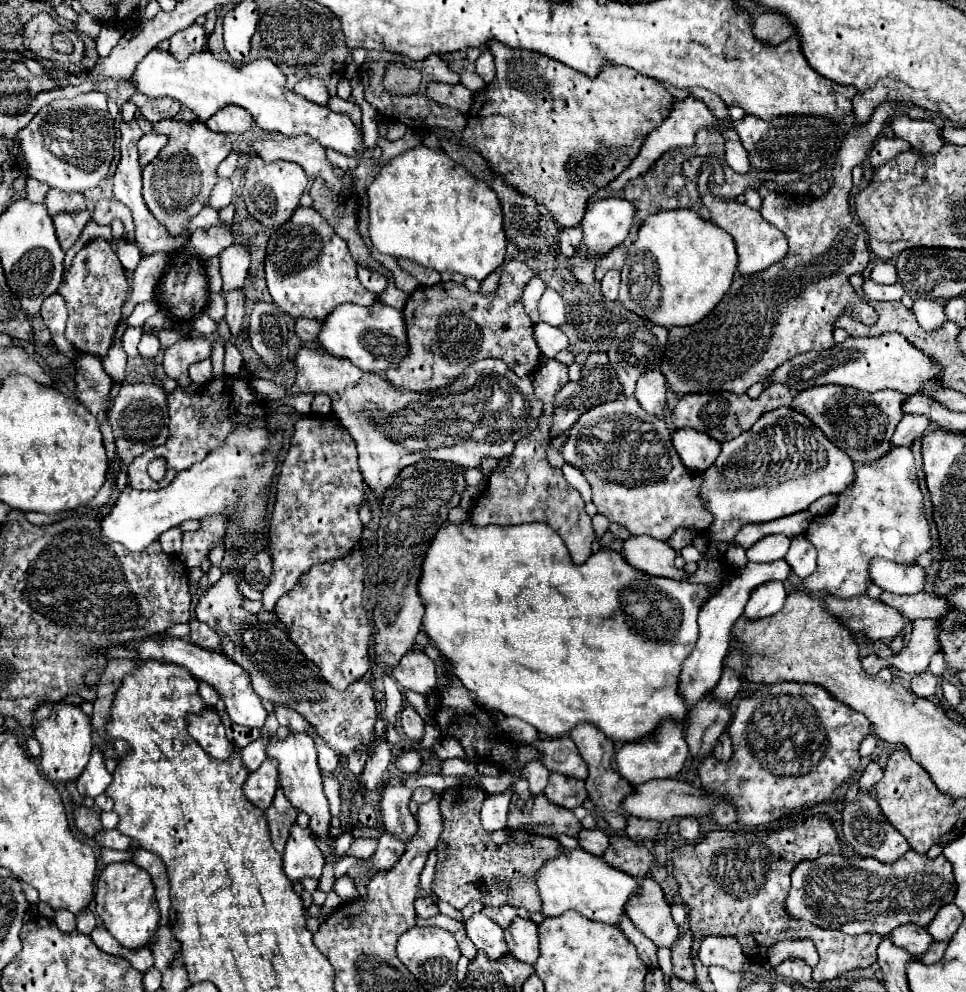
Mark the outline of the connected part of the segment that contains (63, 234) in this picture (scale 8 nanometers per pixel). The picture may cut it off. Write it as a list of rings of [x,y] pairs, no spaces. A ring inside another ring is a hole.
[[[78,212],[78,214],[60,214],[54,218],[54,226],[56,226],[56,234],[58,234],[58,242],[64,250],[68,250],[82,234],[84,226],[90,220],[90,212]]]

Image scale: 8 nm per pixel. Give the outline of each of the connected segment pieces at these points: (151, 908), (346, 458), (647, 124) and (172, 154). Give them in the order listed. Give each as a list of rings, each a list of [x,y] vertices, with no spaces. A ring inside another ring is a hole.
[[[134,862],[110,864],[102,870],[96,884],[96,912],[102,918],[106,930],[128,950],[138,950],[150,944],[154,936],[160,912],[154,898],[154,884],[148,872],[142,872]]]
[[[310,416],[310,418],[302,418],[302,420],[298,420],[296,422],[296,432],[294,432],[294,436],[292,436],[292,440],[290,440],[290,448],[288,448],[288,454],[286,454],[286,460],[282,462],[282,468],[280,468],[280,476],[278,476],[278,484],[276,484],[276,504],[274,504],[274,512],[272,512],[272,524],[270,524],[270,536],[272,536],[272,540],[268,540],[268,546],[270,546],[270,554],[272,554],[272,558],[274,558],[274,572],[272,572],[272,578],[270,578],[270,584],[264,588],[264,592],[262,592],[262,606],[264,606],[264,610],[266,612],[274,612],[274,604],[276,604],[276,600],[280,598],[280,596],[284,596],[284,594],[288,594],[294,586],[296,586],[296,582],[298,582],[298,578],[304,574],[304,572],[308,572],[314,564],[324,564],[324,562],[328,562],[328,560],[338,560],[338,558],[344,558],[354,546],[356,546],[356,542],[360,540],[360,534],[362,534],[362,522],[360,522],[360,518],[358,518],[358,506],[360,506],[360,502],[364,500],[364,494],[366,494],[366,484],[364,484],[364,480],[362,480],[362,476],[358,474],[358,452],[356,452],[356,444],[354,444],[354,440],[350,438],[350,434],[344,430],[344,426],[338,422],[334,422],[336,418],[334,416],[320,416],[320,418],[316,418],[316,416]]]
[[[492,42],[490,50],[496,62],[496,80],[474,94],[474,104],[462,138],[472,150],[482,154],[490,168],[504,180],[520,176],[524,156],[536,156],[536,152],[544,152],[544,148],[552,148],[552,144],[560,140],[560,144],[568,148],[568,172],[572,172],[580,184],[596,180],[596,188],[602,190],[632,164],[646,136],[668,118],[668,112],[676,102],[676,98],[660,82],[640,76],[624,66],[608,66],[598,78],[588,78],[582,72],[536,52],[510,50],[500,42]]]
[[[160,120],[154,124],[154,132],[168,136],[168,144],[162,152],[142,170],[142,194],[148,210],[162,222],[172,236],[188,234],[186,224],[204,206],[208,206],[208,194],[218,182],[216,168],[232,152],[232,144],[226,134],[216,134],[206,128],[204,122],[184,120]]]

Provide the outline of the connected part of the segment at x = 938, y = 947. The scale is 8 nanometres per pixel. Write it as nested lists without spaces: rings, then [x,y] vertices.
[[[932,942],[930,948],[928,948],[928,952],[922,958],[918,958],[918,960],[924,962],[924,964],[934,964],[936,960],[942,960],[946,946],[948,946],[948,942]]]

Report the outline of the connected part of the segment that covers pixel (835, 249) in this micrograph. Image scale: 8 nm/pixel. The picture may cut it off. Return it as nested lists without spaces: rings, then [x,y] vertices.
[[[896,102],[880,104],[870,122],[860,126],[860,130],[852,130],[838,152],[838,170],[834,172],[834,186],[820,198],[810,194],[778,194],[768,192],[762,200],[762,218],[781,230],[788,240],[788,254],[784,260],[772,264],[764,272],[756,272],[752,276],[736,274],[732,280],[732,288],[728,296],[720,300],[720,304],[710,312],[700,324],[692,324],[692,328],[670,328],[668,342],[664,350],[664,360],[660,362],[660,372],[664,374],[668,386],[674,394],[694,394],[694,392],[736,392],[744,394],[752,384],[766,382],[770,372],[794,358],[796,354],[804,354],[810,350],[828,350],[834,346],[834,322],[842,314],[854,316],[862,324],[873,325],[878,320],[876,310],[860,298],[850,286],[852,274],[862,274],[870,262],[868,234],[852,216],[850,210],[850,188],[852,188],[852,168],[854,162],[862,162],[866,152],[872,148],[872,142],[880,134],[886,120],[894,114]]]

